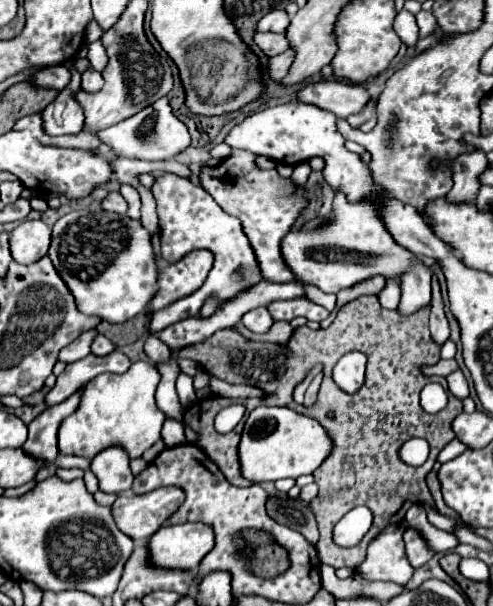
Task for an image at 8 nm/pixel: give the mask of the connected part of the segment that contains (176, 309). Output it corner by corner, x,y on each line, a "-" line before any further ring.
167,173
163,177
157,177
151,191
157,199
157,215
161,225
161,257
167,263
177,263
195,249
207,249
215,257
211,277
207,277
203,289
197,289
193,295
153,313
149,325
151,333
159,333
161,329
177,321
199,315
209,295
215,295
219,303
225,303
229,301
229,297
237,297
237,293
243,293
245,289
263,281
261,269
257,269
257,257
253,253
253,247
249,245
249,239
243,233
241,221
237,221
237,217
233,215
227,215
201,185
195,185
175,173

